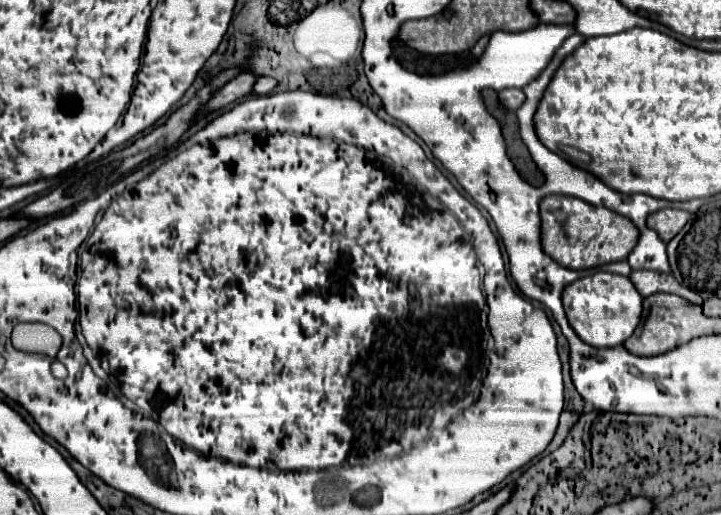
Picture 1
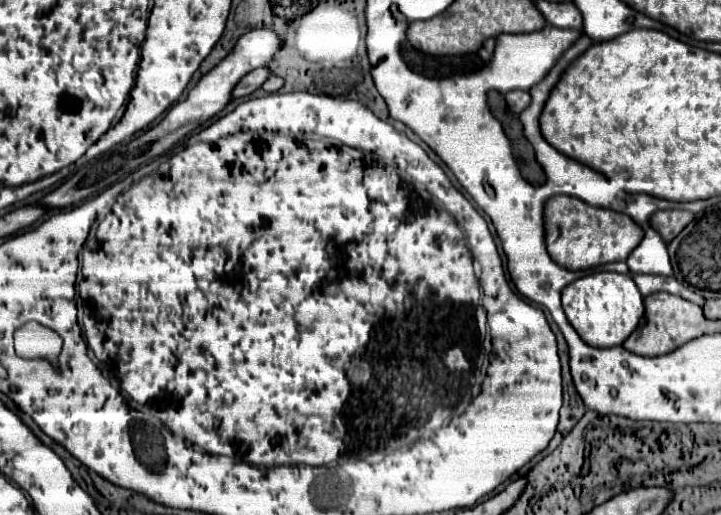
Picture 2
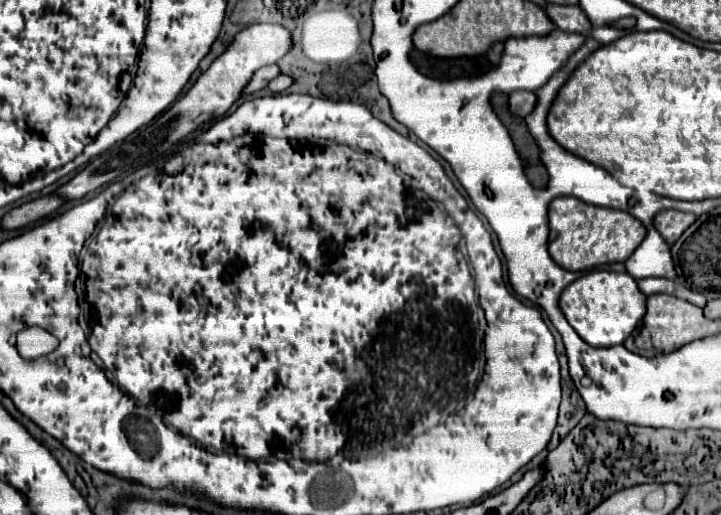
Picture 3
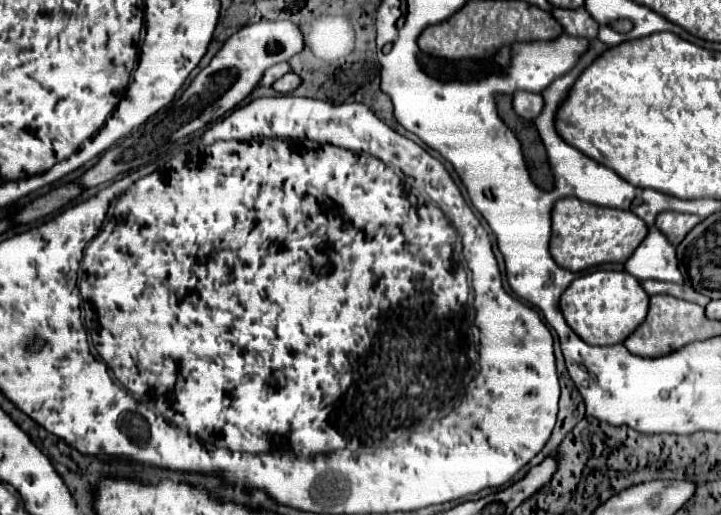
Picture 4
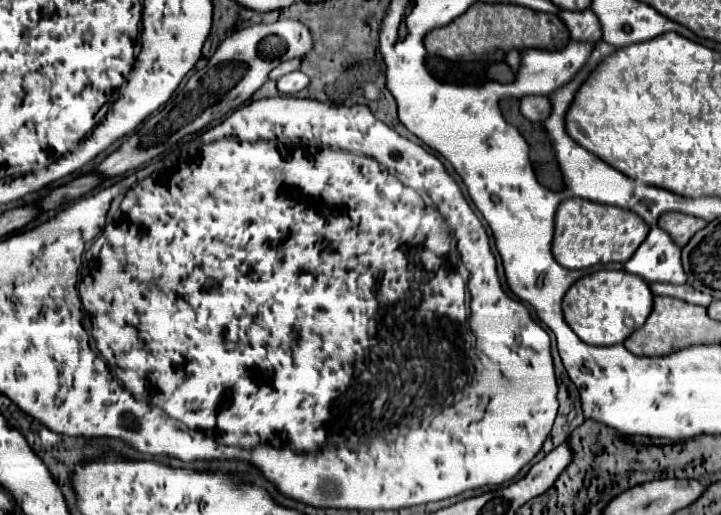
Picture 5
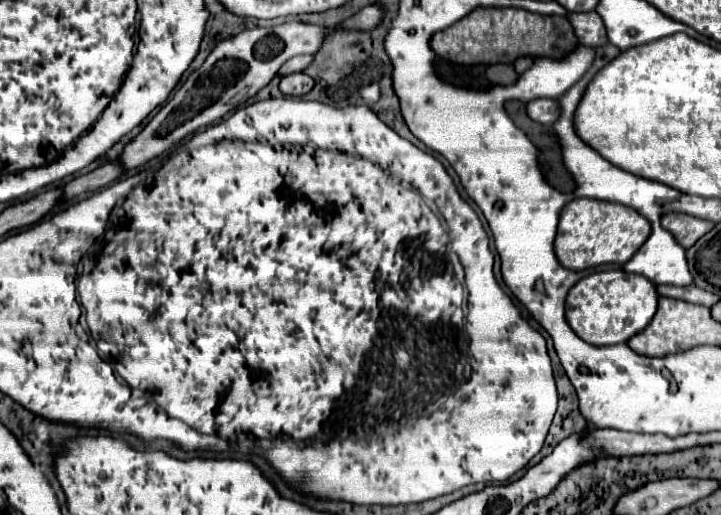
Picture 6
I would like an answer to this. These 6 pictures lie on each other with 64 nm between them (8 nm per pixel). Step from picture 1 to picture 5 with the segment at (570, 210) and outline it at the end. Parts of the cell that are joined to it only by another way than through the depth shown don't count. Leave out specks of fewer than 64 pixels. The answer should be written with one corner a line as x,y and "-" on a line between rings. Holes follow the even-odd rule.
570,198
564,200
556,212
552,254
556,262
568,270
584,270
608,262
624,264
644,242
648,232
648,224
632,210
624,210
620,206
606,206
582,198

